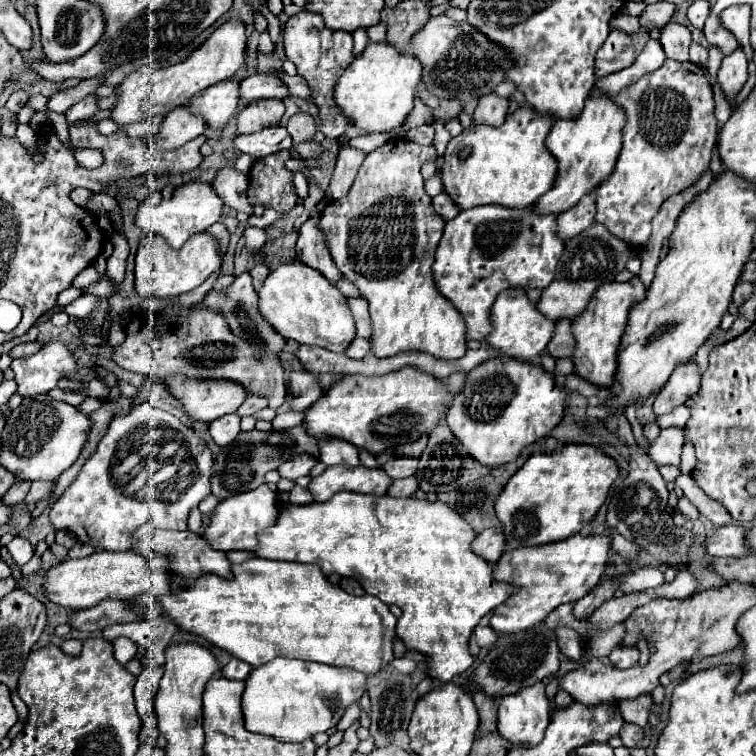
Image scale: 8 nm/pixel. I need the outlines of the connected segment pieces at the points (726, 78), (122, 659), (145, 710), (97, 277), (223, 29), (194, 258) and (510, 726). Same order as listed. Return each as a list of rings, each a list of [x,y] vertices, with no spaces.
[[[739,47],[737,51],[733,51],[731,55],[723,57],[723,63],[717,71],[717,83],[723,89],[727,101],[733,105],[737,93],[741,91],[741,87],[745,85],[749,73],[747,73],[747,57],[743,47]]]
[[[119,637],[113,641],[113,647],[115,647],[115,659],[121,663],[121,665],[127,665],[127,661],[135,659],[137,655],[137,645],[127,639],[127,637]]]
[[[149,665],[137,677],[135,683],[135,704],[141,719],[155,713],[155,695],[159,693],[159,681],[163,677],[163,669],[157,665]]]
[[[85,267],[83,271],[79,271],[79,275],[73,279],[73,287],[89,287],[91,283],[101,281],[101,273],[95,271],[95,267]]]
[[[231,19],[225,25],[221,25],[185,61],[165,67],[165,69],[141,67],[137,71],[133,71],[131,75],[127,75],[115,87],[115,105],[111,109],[111,119],[123,129],[125,125],[131,125],[131,123],[149,121],[157,115],[167,115],[171,109],[185,105],[195,93],[235,75],[241,69],[241,65],[245,63],[245,59],[247,59],[245,25],[239,19]]]
[[[195,233],[187,243],[175,251],[165,239],[157,235],[145,235],[139,243],[135,257],[135,291],[141,297],[177,297],[199,287],[211,273],[219,271],[221,257],[217,241],[207,233]]]
[[[535,683],[499,701],[497,733],[511,745],[537,745],[551,721],[545,685]]]

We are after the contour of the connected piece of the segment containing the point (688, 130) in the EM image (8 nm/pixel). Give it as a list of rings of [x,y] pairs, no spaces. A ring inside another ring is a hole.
[[[665,59],[665,63],[657,71],[647,73],[633,85],[621,89],[613,97],[613,101],[625,111],[623,147],[619,151],[613,173],[595,191],[595,223],[605,225],[611,235],[623,239],[631,247],[641,249],[651,235],[651,219],[657,215],[663,201],[695,185],[697,179],[709,169],[711,151],[717,139],[717,119],[713,113],[715,101],[703,69],[695,63],[679,63],[673,59]]]

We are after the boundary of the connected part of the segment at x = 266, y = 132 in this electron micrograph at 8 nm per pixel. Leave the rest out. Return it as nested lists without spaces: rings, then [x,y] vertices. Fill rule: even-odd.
[[[267,127],[263,131],[257,133],[249,133],[249,135],[239,135],[235,137],[235,149],[239,153],[247,153],[253,159],[261,159],[279,151],[289,149],[294,159],[299,159],[298,154],[293,148],[293,140],[291,135],[287,133],[285,127]]]

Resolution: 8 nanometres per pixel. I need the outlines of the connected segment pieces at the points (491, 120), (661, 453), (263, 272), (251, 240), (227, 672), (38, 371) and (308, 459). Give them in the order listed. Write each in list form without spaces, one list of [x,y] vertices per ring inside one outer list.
[[[495,93],[483,95],[479,99],[477,109],[475,109],[473,121],[485,123],[485,125],[491,125],[491,127],[499,127],[507,117],[507,105],[509,105],[509,99],[505,99],[505,97],[499,97]]]
[[[669,427],[669,429],[663,429],[659,437],[651,443],[649,457],[657,467],[661,465],[681,467],[681,447],[683,447],[683,429]]]
[[[259,261],[259,263],[255,263],[251,269],[249,269],[249,273],[251,273],[251,277],[253,277],[253,285],[255,285],[255,289],[259,289],[259,285],[265,281],[265,277],[269,275],[269,267],[263,263],[263,261]]]
[[[245,227],[245,243],[249,249],[261,249],[265,245],[265,239],[267,239],[267,233],[265,229],[259,229],[259,227]]]
[[[231,659],[227,665],[221,667],[221,675],[227,679],[235,679],[235,681],[245,681],[247,675],[251,673],[251,665],[239,661],[239,659]]]
[[[53,341],[31,357],[15,359],[11,369],[15,373],[17,393],[21,397],[35,397],[57,387],[65,373],[77,371],[77,361],[61,341]]]
[[[299,455],[299,457],[293,457],[293,459],[285,461],[285,463],[281,463],[279,469],[277,469],[277,473],[281,477],[285,477],[285,479],[295,481],[297,477],[309,475],[309,471],[311,471],[313,465],[315,465],[315,459],[311,455]]]

